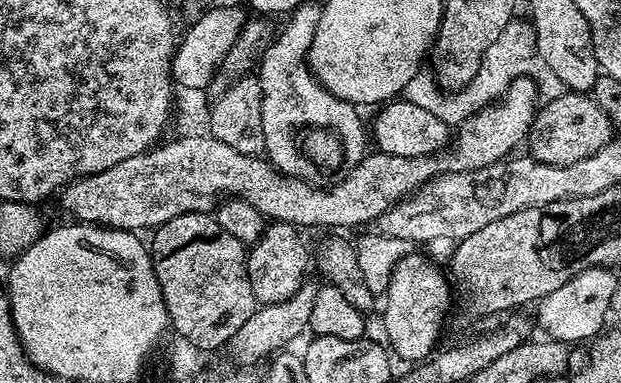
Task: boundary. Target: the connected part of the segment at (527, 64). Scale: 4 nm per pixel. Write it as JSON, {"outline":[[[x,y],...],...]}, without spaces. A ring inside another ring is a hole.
{"outline":[[[515,19],[500,35],[500,39],[496,39],[496,43],[488,47],[488,51],[482,57],[478,74],[463,89],[443,91],[433,72],[419,71],[406,85],[404,97],[405,100],[416,103],[416,107],[424,107],[424,111],[432,111],[432,115],[436,115],[436,119],[444,119],[446,125],[457,127],[473,113],[479,113],[485,105],[497,101],[515,79],[533,74],[534,61],[536,65],[534,27],[529,20]]]}

